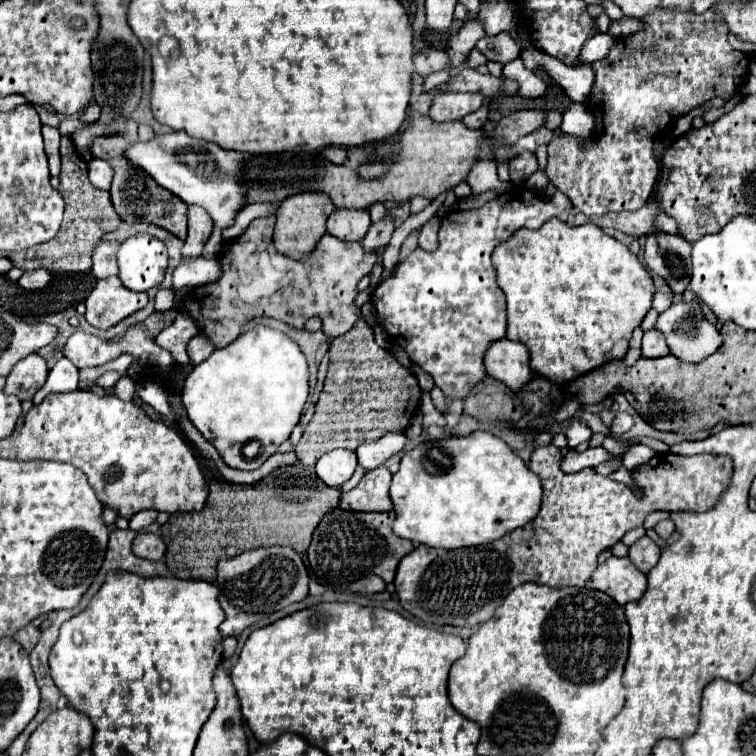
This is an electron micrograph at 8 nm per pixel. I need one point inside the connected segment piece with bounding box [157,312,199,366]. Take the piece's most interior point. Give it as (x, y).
(175, 338)

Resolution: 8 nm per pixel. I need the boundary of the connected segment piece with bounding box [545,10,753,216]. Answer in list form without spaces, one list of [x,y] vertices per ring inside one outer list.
[[[657,10],[657,14],[647,14],[645,18],[641,18],[643,22],[643,28],[639,32],[633,32],[629,36],[621,36],[615,40],[613,48],[609,50],[609,54],[603,58],[603,60],[597,60],[591,64],[593,68],[593,74],[595,74],[595,82],[593,82],[593,88],[591,88],[591,94],[589,94],[589,108],[593,110],[593,116],[595,116],[595,130],[589,138],[581,138],[581,136],[571,136],[571,134],[555,134],[555,138],[549,142],[549,158],[547,158],[547,168],[545,168],[545,174],[549,178],[549,182],[561,190],[563,194],[569,196],[569,200],[573,202],[573,206],[583,212],[585,216],[601,216],[601,214],[607,214],[607,212],[623,212],[623,210],[637,210],[641,206],[645,206],[653,194],[653,186],[659,178],[659,162],[653,154],[653,146],[655,146],[655,140],[659,138],[659,134],[667,132],[673,122],[681,116],[685,116],[689,110],[697,108],[697,106],[703,106],[705,102],[709,102],[711,98],[731,98],[733,94],[737,94],[737,90],[743,86],[743,82],[747,80],[749,76],[749,62],[751,62],[751,54],[747,52],[741,52],[741,50],[735,50],[729,40],[727,40],[727,28],[723,26],[721,18],[713,14],[713,10],[707,10],[703,14],[693,14],[693,12],[681,12],[681,10]]]

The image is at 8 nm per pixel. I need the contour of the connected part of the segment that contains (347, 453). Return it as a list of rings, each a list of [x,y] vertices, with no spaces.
[[[331,450],[327,454],[323,454],[317,464],[315,464],[315,472],[321,478],[321,482],[325,482],[327,486],[343,486],[355,472],[357,466],[357,456],[351,450]]]

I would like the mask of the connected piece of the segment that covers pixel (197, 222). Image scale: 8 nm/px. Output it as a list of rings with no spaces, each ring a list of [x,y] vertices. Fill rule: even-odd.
[[[189,206],[189,236],[181,250],[183,256],[199,256],[203,244],[213,232],[213,220],[209,214],[199,206]]]

